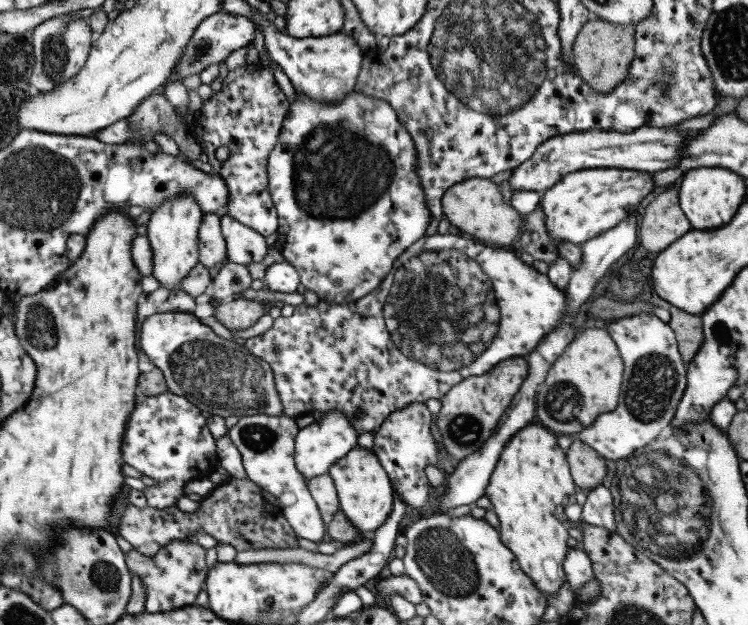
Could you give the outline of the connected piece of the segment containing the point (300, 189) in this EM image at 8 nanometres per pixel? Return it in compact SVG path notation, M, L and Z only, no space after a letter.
M355 91L349 92L341 102L313 102L307 96L295 92L295 100L291 100L291 103L288 104L287 112L281 120L277 142L268 154L266 189L275 207L277 217L278 239L273 247L281 253L283 262L290 264L298 272L303 288L315 292L319 300L340 305L357 300L379 286L381 279L391 271L391 266L396 264L396 258L415 240L423 237L427 231L427 224L430 224L431 213L427 208L424 192L415 169L416 150L413 139L387 102L365 96L365 94L357 94Z

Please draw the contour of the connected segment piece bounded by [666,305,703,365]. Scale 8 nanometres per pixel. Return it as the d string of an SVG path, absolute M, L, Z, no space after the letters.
M671 305L668 311L669 321L666 323L673 331L678 353L682 363L686 365L691 362L703 340L700 314L687 314L684 310Z

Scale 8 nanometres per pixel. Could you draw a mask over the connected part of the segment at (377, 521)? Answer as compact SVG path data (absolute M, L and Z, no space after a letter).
M355 447L328 469L338 499L338 510L363 536L371 533L387 518L393 506L392 484L370 450Z

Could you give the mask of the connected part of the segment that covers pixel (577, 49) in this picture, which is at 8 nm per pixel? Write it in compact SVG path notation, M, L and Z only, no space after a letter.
M590 17L579 30L572 44L572 66L591 90L607 94L619 86L634 53L634 26L615 26L597 17Z

